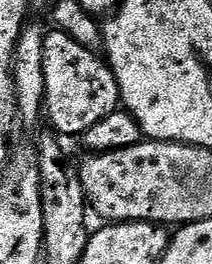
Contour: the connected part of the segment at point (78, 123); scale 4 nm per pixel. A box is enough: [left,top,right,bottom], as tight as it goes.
[43,30,121,137]

